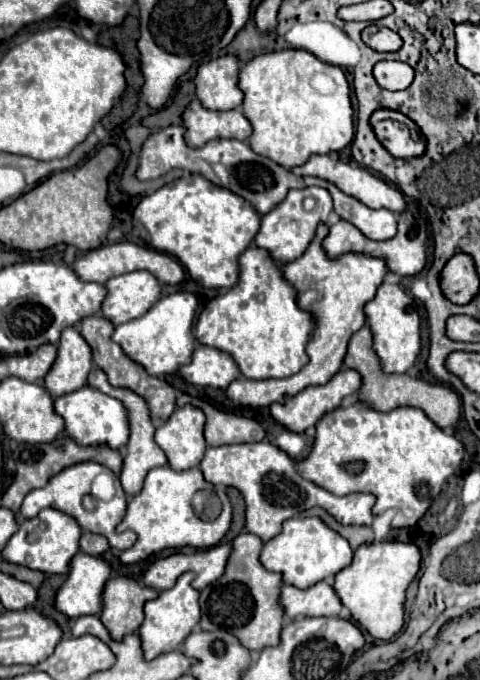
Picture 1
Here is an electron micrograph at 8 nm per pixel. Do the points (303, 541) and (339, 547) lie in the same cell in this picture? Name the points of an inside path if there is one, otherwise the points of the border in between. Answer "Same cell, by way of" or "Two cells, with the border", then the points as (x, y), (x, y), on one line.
Same cell, by way of (315, 537), (337, 560)

